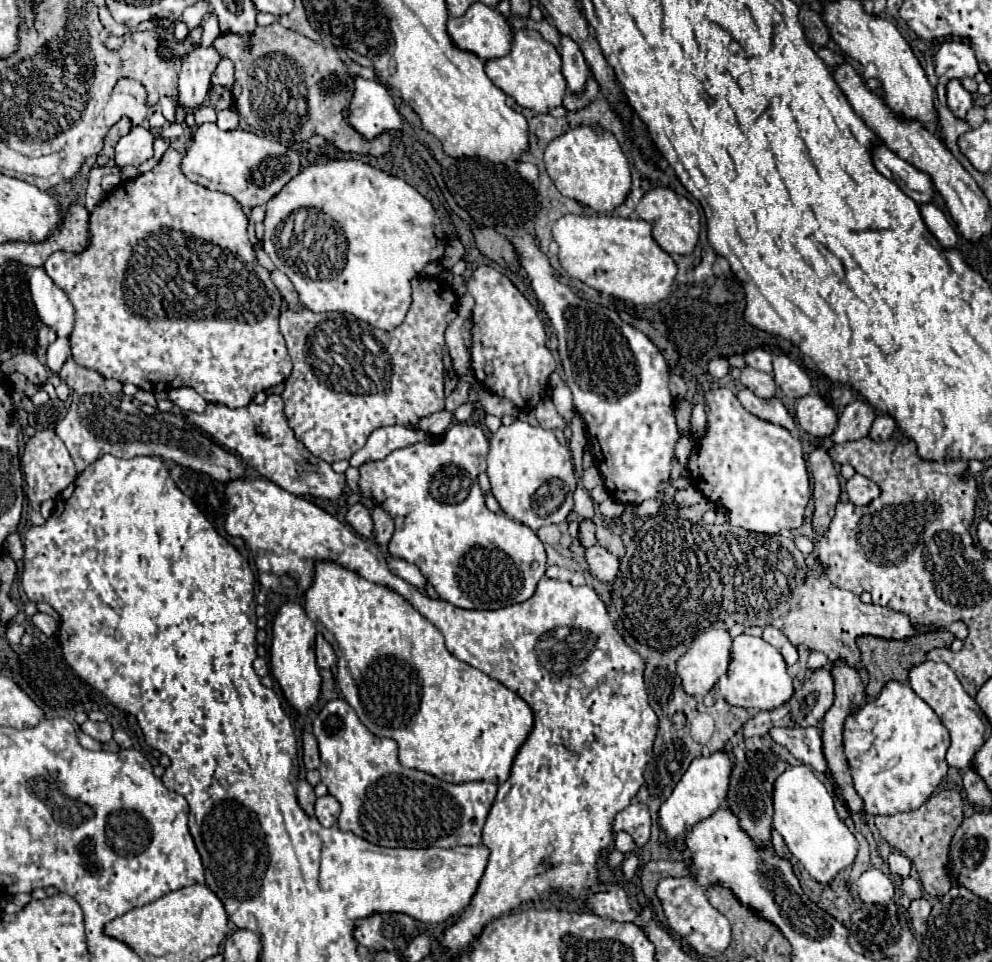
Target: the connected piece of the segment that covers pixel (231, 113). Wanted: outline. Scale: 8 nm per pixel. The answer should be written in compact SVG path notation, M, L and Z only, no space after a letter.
M235 108L221 110L219 112L219 118L217 118L217 126L221 130L235 130L239 126L239 114L235 112Z

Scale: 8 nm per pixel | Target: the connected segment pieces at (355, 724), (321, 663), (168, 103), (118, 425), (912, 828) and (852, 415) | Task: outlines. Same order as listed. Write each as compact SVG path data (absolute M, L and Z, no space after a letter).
M331 700L313 722L321 752L321 782L341 804L339 828L387 848L477 846L497 794L493 782L449 784L427 772L403 768L395 740L371 734L345 700Z
M317 634L315 654L317 654L317 666L319 666L319 668L329 670L329 668L333 668L333 666L337 664L337 656L335 656L335 652L333 652L331 644L329 644L321 634Z
M163 97L159 100L159 104L161 106L161 111L165 119L170 122L174 123L175 122L175 104L173 99L169 97Z
M67 358L59 372L59 378L73 390L73 394L67 416L57 424L55 434L67 446L77 466L77 472L83 472L91 462L95 462L103 454L113 454L117 458L133 458L139 454L171 460L175 464L209 474L219 482L231 482L245 474L241 460L235 454L223 450L211 438L203 436L183 416L157 410L153 416L147 416L143 412L141 418L141 410L133 404L131 398L109 394L105 390L105 378L91 368L75 364L73 358Z
M943 790L939 794L933 794L919 810L901 812L893 816L875 816L875 826L879 834L893 846L897 852L905 854L915 870L919 872L919 880L923 884L923 890L929 896L941 898L947 894L947 890L953 886L951 870L949 870L949 842L955 832L955 828L963 820L963 798L955 790Z
M855 400L847 404L839 418L837 430L831 434L831 440L835 444L843 444L849 440L859 440L865 438L871 430L871 424L875 420L873 408L865 400Z

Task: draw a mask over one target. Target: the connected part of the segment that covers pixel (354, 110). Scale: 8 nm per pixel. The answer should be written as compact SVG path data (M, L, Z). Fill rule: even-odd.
M357 76L349 106L349 124L367 140L387 130L403 130L401 114L391 102L393 98L381 82Z

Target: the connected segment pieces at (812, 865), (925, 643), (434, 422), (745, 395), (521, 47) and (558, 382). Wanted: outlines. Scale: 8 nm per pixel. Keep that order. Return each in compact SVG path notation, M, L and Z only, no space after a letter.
M805 764L787 768L775 780L773 828L783 836L789 852L819 884L829 884L837 872L851 866L857 856L857 840L839 820L825 784Z
M937 630L937 632L929 632L929 634L919 634L919 636L911 636L905 640L885 640L885 638L873 638L873 636L861 636L857 640L857 646L861 650L861 658L863 664L867 668L869 674L869 682L867 682L867 696L869 698L877 698L883 690L883 686L891 680L897 682L907 682L909 680L909 670L917 664L921 664L927 658L927 652L933 650L935 646L951 646L951 642L955 640L955 636L947 630Z
M437 412L437 414L433 414L431 418L427 418L427 420L419 420L419 430L423 430L423 432L429 432L429 434L433 434L433 436L443 436L445 434L445 430L453 424L453 420L455 420L455 414L453 412Z
M743 388L739 390L737 394L739 402L745 406L747 412L755 414L757 418L761 420L767 420L771 424L777 424L777 426L783 426L785 430L793 432L797 426L795 426L795 420L793 416L787 412L787 408L783 406L783 402L779 398L769 398L769 400L763 400L763 398L757 398L751 390Z
M521 28L513 32L511 52L503 58L487 60L485 72L507 96L511 96L519 106L529 108L533 112L547 112L549 108L561 106L561 100L567 92L567 82L561 72L561 56L553 44L545 42L537 30Z
M557 372L551 374L549 382L555 386L551 400L553 400L555 408L557 408L557 412L559 412L561 416L565 416L565 422L567 422L567 426L565 426L565 436L567 436L567 440L569 440L569 438L571 438L569 422L571 422L571 416L575 416L575 414L573 414L573 404L571 404L571 392L569 392L569 388L565 386L565 382L561 380L561 376L559 376Z

